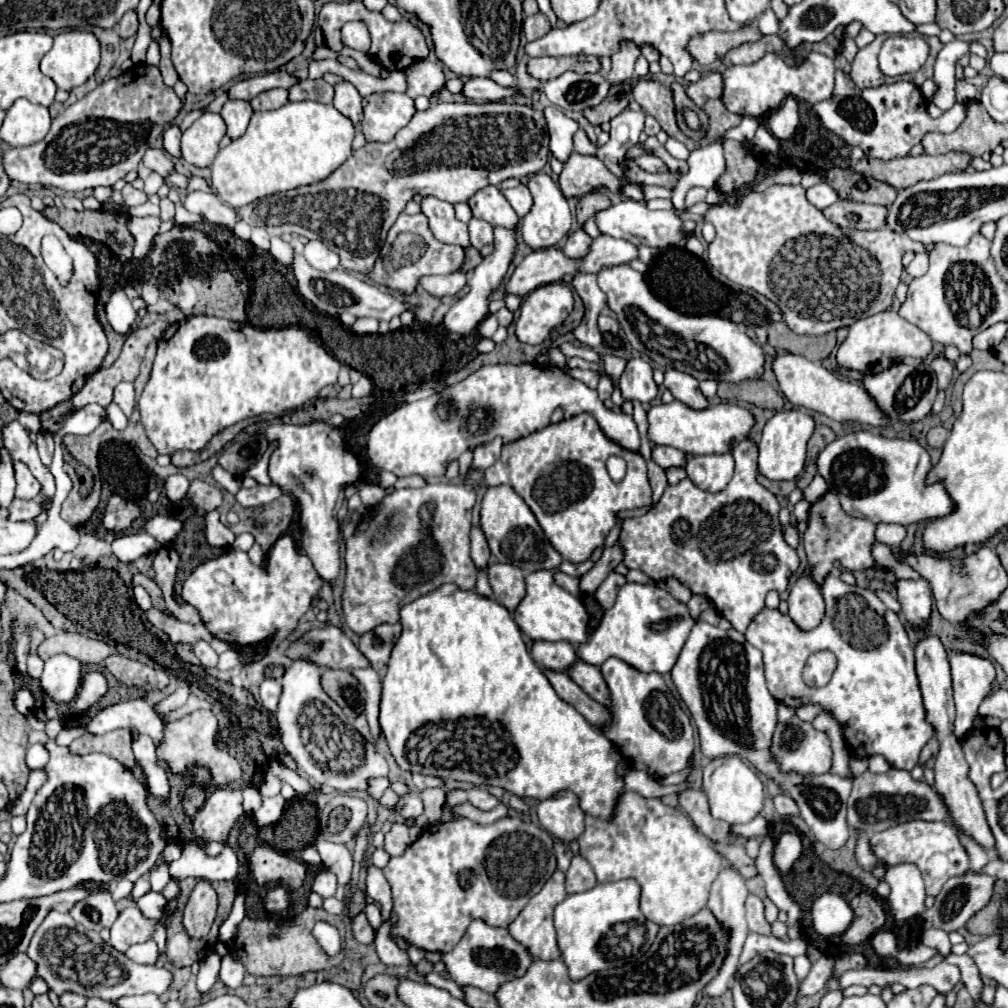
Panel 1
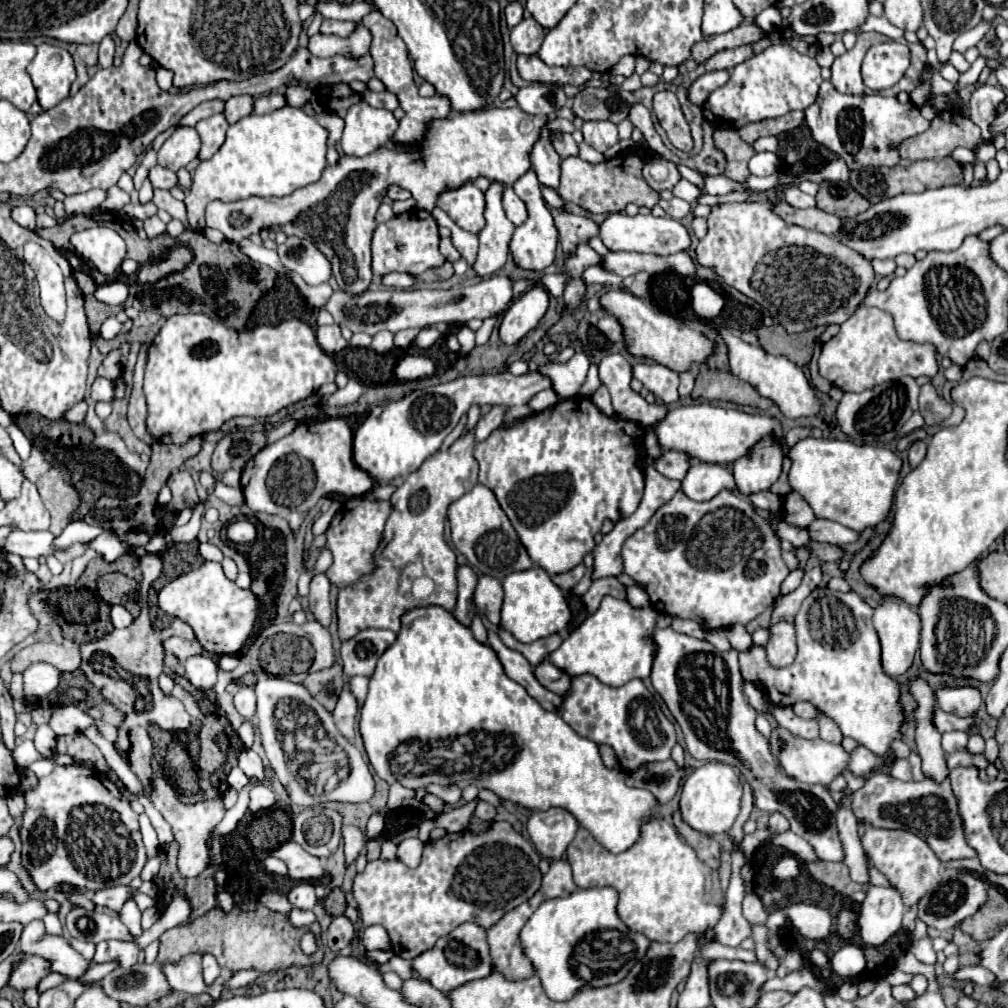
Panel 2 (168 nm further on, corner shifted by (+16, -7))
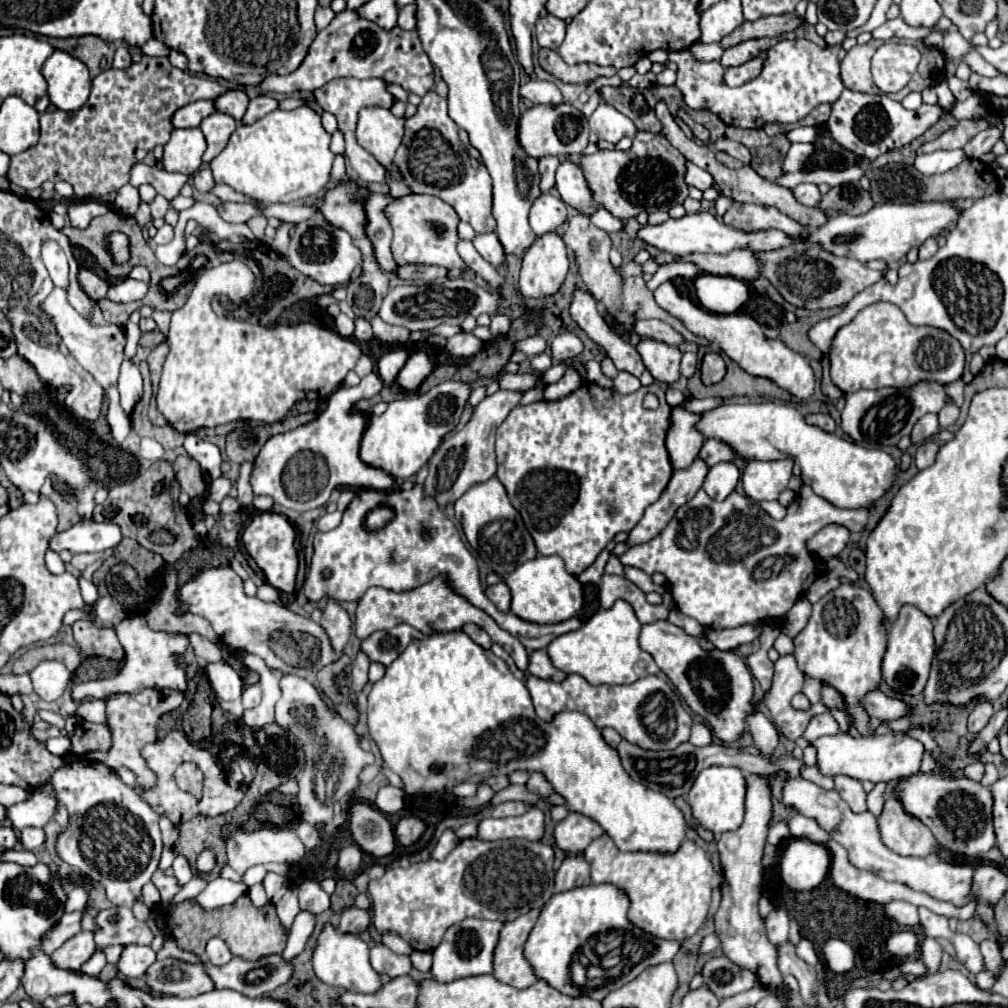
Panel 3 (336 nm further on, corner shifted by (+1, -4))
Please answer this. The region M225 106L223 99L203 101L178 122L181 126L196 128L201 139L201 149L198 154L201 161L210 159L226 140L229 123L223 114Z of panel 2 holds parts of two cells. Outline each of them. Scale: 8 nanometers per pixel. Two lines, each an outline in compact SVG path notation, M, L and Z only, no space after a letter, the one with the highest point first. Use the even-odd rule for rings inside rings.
M223 99L203 101L203 103L199 103L192 109L192 111L184 115L184 118L180 119L178 123L181 126L195 127L196 123L202 121L202 119L207 119L215 114L223 114L225 106L226 103Z
M224 114L211 115L196 123L195 128L201 139L201 149L198 154L201 161L210 159L222 147L228 127L229 123Z

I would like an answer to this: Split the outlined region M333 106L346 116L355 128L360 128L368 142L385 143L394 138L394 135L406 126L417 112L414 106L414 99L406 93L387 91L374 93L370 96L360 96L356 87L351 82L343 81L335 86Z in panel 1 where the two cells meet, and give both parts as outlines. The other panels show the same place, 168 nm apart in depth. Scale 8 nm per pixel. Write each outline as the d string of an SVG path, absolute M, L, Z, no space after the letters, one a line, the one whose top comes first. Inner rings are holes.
M343 81L335 86L334 108L352 121L357 129L360 128L361 120L363 120L362 100L363 97L351 82Z
M387 91L363 97L360 129L368 142L385 143L406 126L417 112L406 93Z

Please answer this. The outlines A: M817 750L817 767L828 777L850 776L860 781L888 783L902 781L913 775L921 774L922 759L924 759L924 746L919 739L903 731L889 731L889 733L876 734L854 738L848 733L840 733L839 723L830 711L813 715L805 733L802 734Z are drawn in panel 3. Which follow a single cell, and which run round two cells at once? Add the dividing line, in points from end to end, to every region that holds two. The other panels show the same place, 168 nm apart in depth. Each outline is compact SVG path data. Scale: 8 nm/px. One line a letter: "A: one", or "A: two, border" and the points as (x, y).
A: two, border (839, 733), (817, 737), (812, 743)

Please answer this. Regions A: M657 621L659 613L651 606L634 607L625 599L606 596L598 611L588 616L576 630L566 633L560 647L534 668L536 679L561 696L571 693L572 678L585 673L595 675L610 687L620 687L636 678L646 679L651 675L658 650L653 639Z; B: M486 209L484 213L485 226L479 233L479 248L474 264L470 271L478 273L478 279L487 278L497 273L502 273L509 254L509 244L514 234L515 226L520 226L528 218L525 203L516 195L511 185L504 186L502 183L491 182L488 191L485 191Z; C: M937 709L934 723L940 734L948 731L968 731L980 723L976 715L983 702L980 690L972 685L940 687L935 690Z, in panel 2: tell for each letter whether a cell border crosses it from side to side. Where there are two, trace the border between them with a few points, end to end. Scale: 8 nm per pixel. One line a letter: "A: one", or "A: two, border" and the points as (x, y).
A: two, border (547, 660), (561, 668), (571, 678)
B: two, border (504, 186), (500, 192), (500, 201), (504, 214), (515, 225)
C: two, border (937, 708), (959, 716), (975, 714)

